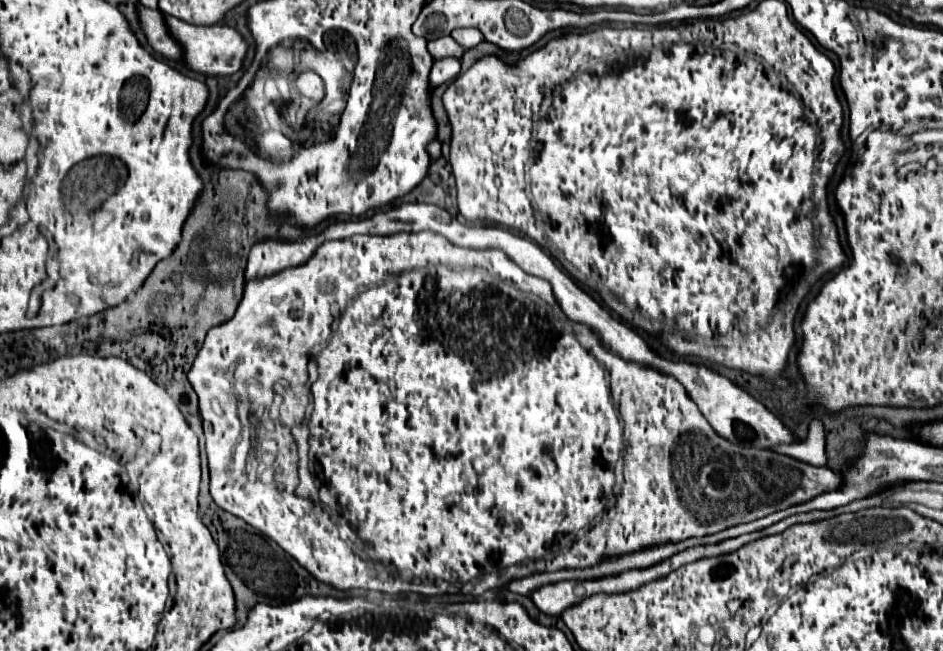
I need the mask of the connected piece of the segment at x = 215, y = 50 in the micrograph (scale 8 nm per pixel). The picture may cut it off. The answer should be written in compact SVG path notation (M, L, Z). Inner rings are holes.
M163 13L163 19L165 19L165 25L169 27L169 35L173 35L173 39L177 39L177 43L181 43L181 47L183 47L181 61L191 71L217 77L217 75L233 75L241 69L243 57L247 53L247 45L235 29L221 25L221 23L217 23L217 25L189 25L189 23L185 23L173 15L165 15L165 13Z

